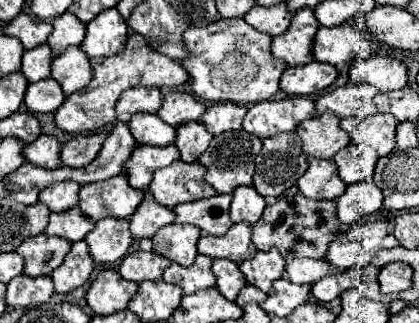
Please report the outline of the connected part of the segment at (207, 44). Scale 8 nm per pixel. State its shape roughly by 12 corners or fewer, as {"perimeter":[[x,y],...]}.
{"perimeter":[[242,18],[182,34],[204,102],[272,100],[286,62]]}

